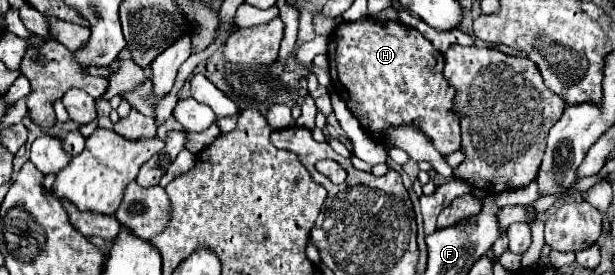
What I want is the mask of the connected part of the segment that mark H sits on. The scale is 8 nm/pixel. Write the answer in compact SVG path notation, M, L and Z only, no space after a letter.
M361 19L341 23L329 41L329 73L335 91L347 103L373 139L395 125L415 123L431 137L435 149L449 155L461 145L459 119L451 111L455 89L443 77L445 57L433 51L433 45L413 27L403 23L377 23Z

